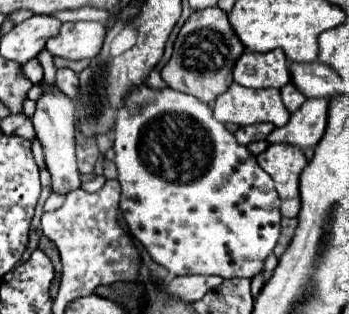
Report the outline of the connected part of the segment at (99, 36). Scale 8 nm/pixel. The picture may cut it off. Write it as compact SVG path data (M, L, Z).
M77 21L77 23L63 23L59 35L47 41L47 49L55 57L65 59L91 59L101 51L105 39L105 25L97 21Z

